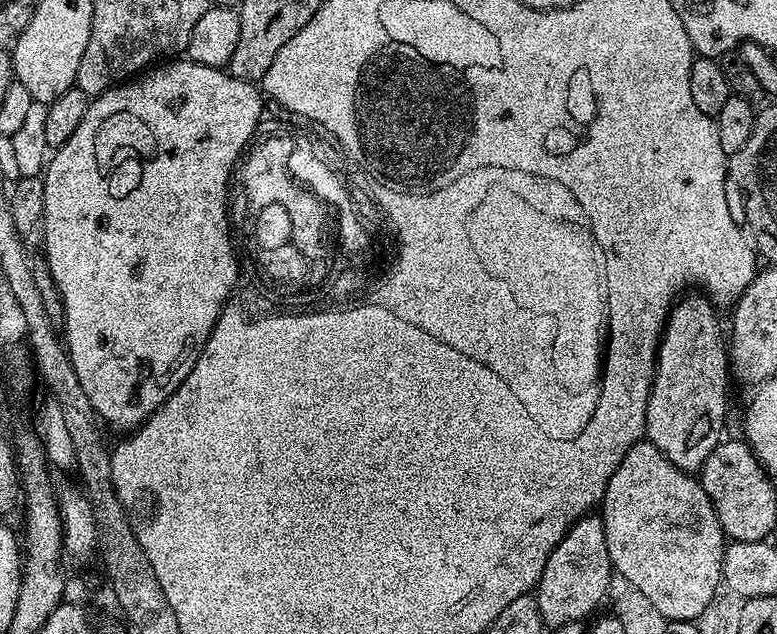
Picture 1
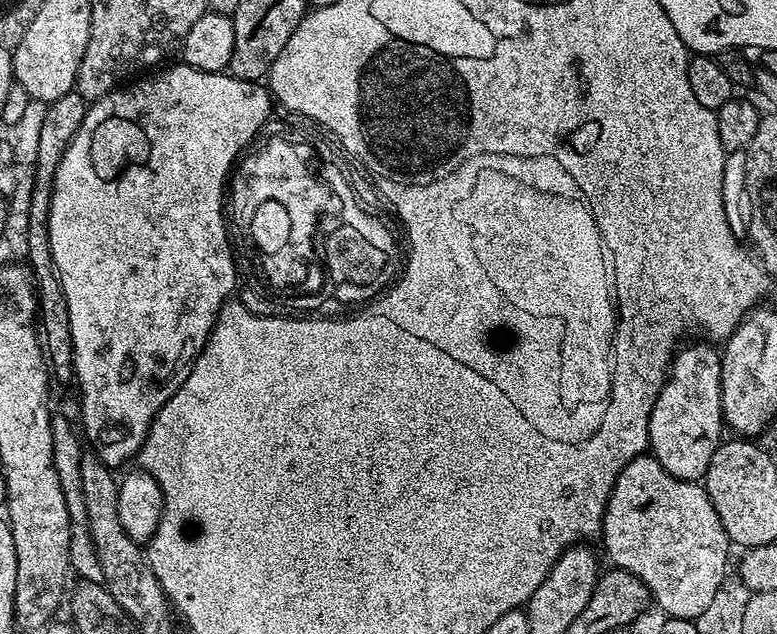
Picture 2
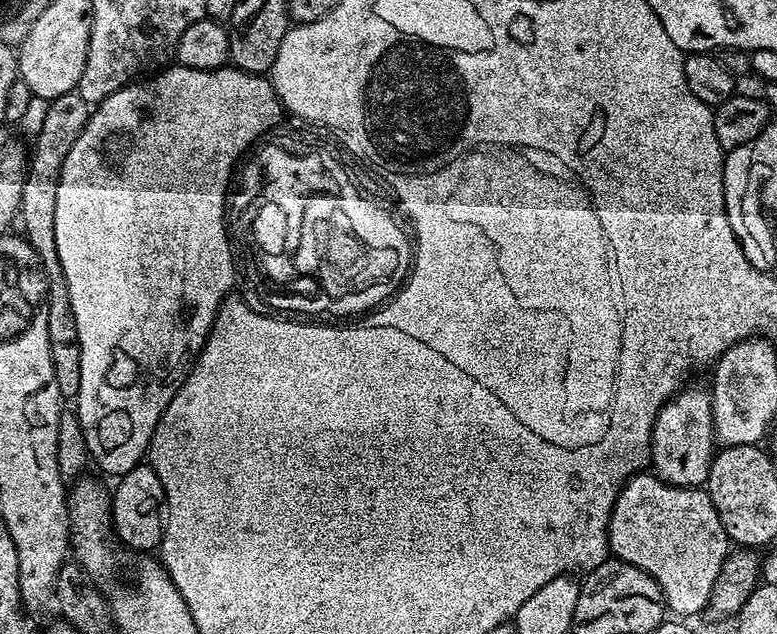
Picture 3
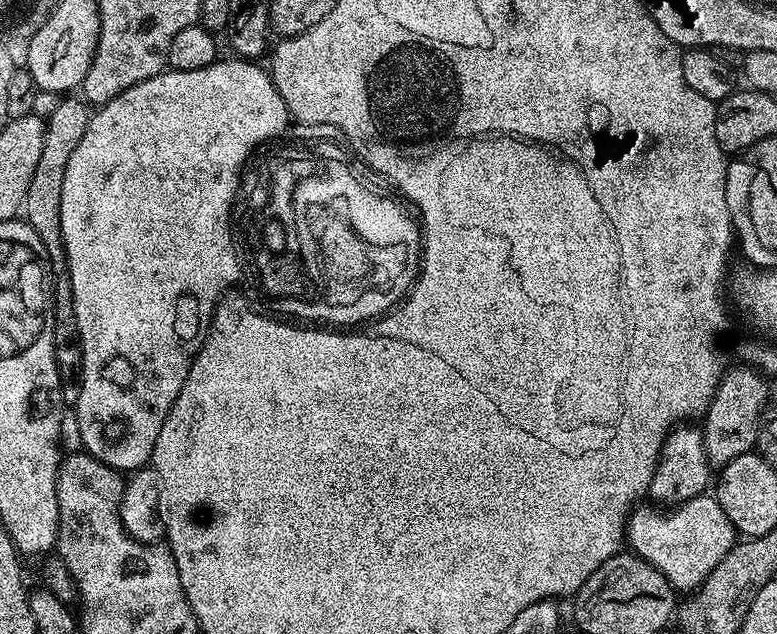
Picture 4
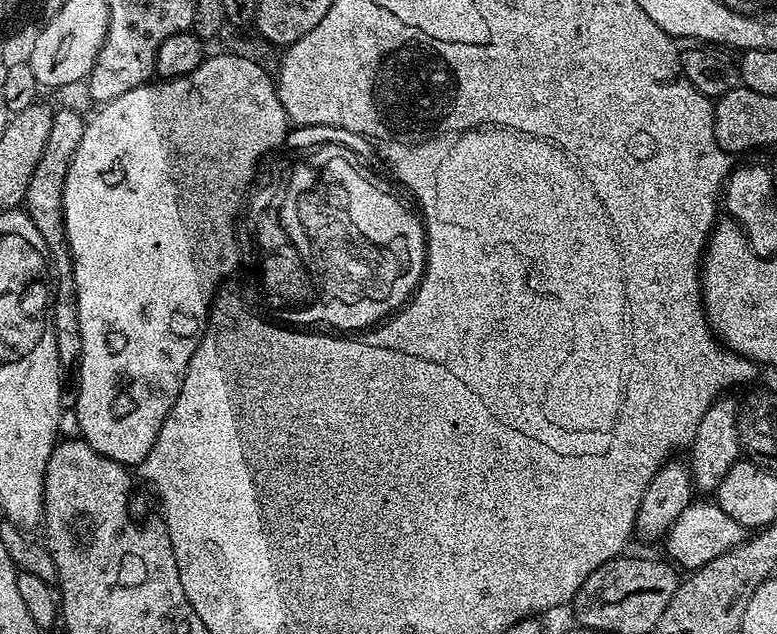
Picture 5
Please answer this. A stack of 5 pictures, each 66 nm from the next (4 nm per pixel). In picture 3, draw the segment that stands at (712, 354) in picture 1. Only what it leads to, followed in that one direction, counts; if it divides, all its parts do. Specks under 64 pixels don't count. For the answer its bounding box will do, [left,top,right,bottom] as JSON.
[650,387,717,488]

